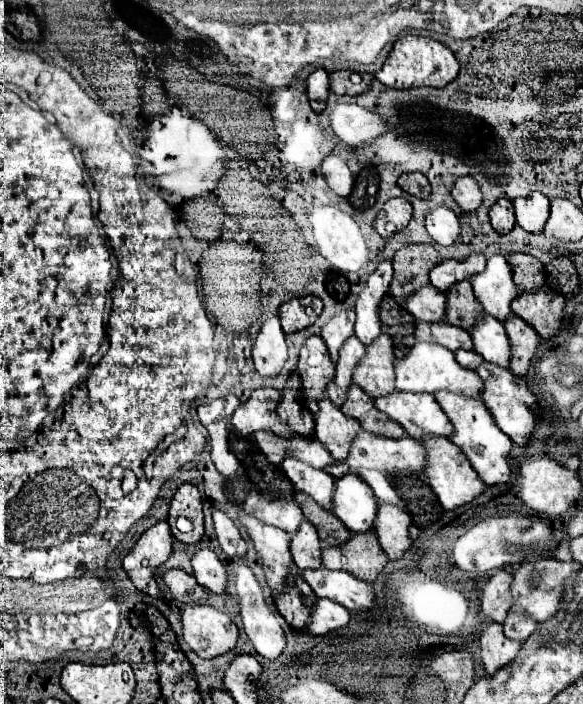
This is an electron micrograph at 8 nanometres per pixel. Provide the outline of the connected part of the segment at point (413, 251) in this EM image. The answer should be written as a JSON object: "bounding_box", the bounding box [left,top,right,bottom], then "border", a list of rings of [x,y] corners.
{"bounding_box":[389,244,439,304],"border":[[[407,244],[393,256],[393,282],[389,292],[399,304],[405,304],[407,296],[429,284],[429,268],[439,262],[439,256],[431,244]]]}

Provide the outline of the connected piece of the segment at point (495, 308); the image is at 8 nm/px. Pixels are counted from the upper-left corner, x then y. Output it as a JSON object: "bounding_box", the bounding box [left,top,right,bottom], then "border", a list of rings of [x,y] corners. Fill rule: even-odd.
{"bounding_box":[469,256,519,320],"border":[[[489,256],[485,270],[471,276],[469,282],[473,286],[477,300],[489,316],[503,320],[511,314],[511,300],[515,300],[519,290],[511,278],[511,268],[505,256]]]}

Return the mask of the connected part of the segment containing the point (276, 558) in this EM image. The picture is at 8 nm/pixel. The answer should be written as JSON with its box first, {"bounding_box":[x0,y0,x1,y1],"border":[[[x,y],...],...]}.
{"bounding_box":[239,510,293,590],"border":[[[243,510],[239,512],[239,520],[255,544],[255,550],[261,558],[269,588],[283,590],[285,576],[293,568],[293,560],[291,560],[291,552],[289,552],[291,534],[287,534],[275,526],[267,526]]]}

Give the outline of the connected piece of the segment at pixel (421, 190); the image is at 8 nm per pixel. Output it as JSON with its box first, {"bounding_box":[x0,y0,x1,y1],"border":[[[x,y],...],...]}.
{"bounding_box":[397,172,431,198],"border":[[[407,172],[407,174],[401,174],[399,180],[397,180],[399,188],[403,188],[405,192],[417,196],[417,198],[427,198],[431,188],[429,188],[429,182],[423,174],[419,172]]]}

